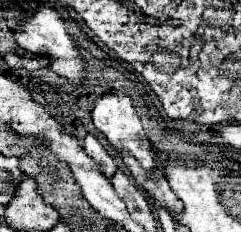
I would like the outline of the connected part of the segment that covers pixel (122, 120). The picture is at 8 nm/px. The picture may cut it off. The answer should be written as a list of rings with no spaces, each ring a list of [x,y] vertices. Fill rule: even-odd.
[[[108,92],[98,98],[92,110],[92,122],[116,150],[128,150],[140,160],[142,168],[152,170],[152,146],[126,94]]]

